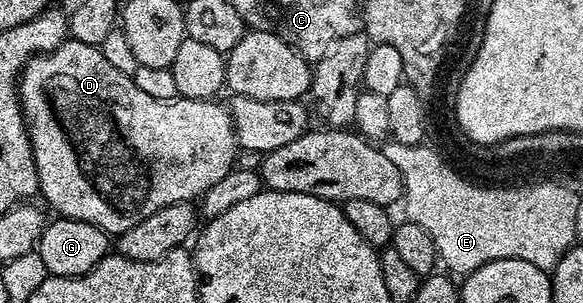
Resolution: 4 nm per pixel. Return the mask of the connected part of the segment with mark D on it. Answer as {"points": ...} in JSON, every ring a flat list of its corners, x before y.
{"points":[[66,39,61,46,51,50,50,53,38,53,37,56,32,57,21,70,19,100,21,112,25,114,25,123,29,130,29,142,33,147,33,158,37,168,37,188,40,196,45,196,46,203,57,212,54,214,69,217,72,221,91,223,110,235,126,233,128,229,135,227,135,223,143,223,143,219,155,215,155,211,171,203,200,198,201,194,215,187,215,183,219,183,223,175,230,173,239,161,239,144,237,133,233,130,233,116,229,114,224,104,220,105,217,99,193,100,180,95,174,97,172,101,151,99,151,95,135,87,130,74,119,71,119,67,111,67,111,63,107,63,100,48,95,45]]}

